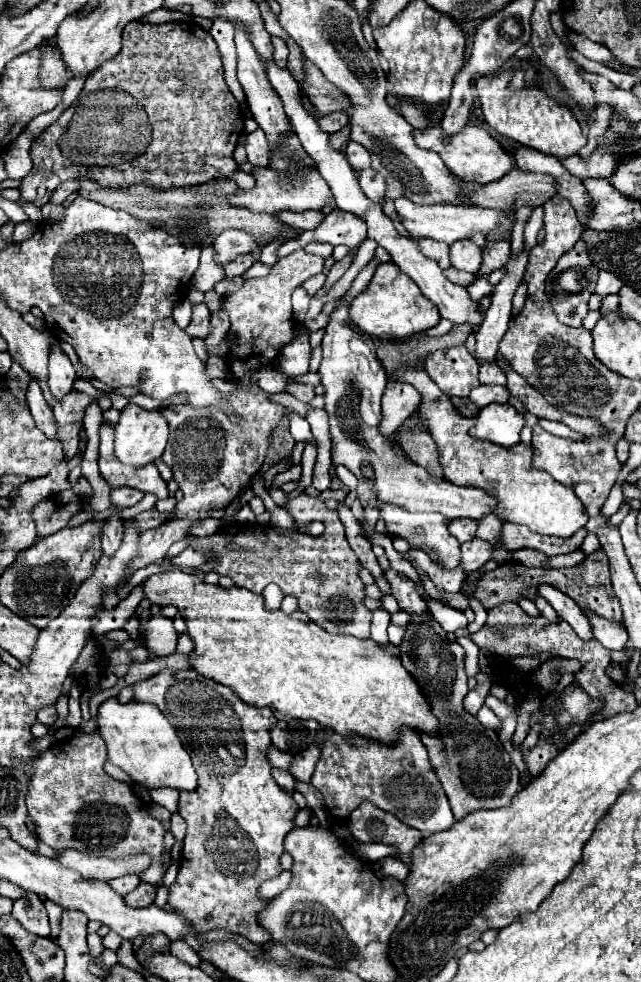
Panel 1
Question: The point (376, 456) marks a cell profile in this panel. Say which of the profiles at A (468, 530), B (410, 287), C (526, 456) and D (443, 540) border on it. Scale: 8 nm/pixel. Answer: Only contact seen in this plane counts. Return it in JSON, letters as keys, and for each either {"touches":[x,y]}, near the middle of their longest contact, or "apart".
{"A":{"touches":[465,517]},"B":{"touches":[367,335]},"C":{"touches":[476,487]},"D":{"touches":[416,511]}}

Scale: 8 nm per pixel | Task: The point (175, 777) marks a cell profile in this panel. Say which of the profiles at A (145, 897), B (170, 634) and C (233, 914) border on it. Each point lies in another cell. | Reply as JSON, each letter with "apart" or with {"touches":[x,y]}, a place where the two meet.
{"A":"apart","B":"apart","C":{"touches":[178,737]}}

